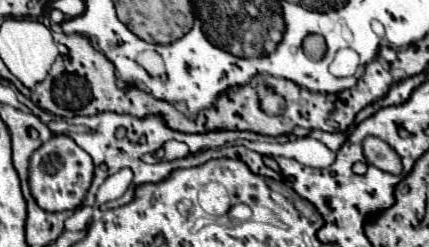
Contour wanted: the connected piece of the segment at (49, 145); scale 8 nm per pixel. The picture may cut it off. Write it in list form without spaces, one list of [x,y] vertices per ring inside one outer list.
[[[58,134],[44,142],[30,160],[30,172],[28,172],[28,182],[30,190],[34,194],[36,204],[46,210],[46,212],[64,212],[64,210],[76,210],[94,176],[94,164],[92,158],[66,134]]]

